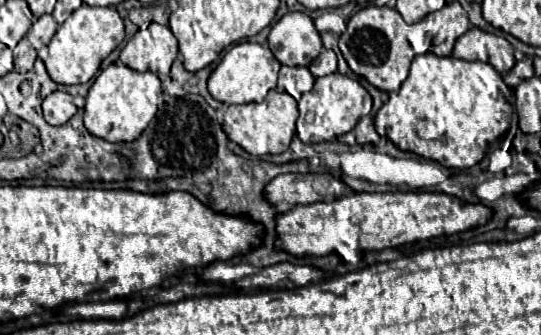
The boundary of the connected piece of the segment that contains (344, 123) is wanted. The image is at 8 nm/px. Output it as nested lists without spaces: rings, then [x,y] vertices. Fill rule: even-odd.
[[[340,73],[318,77],[314,89],[304,93],[302,99],[298,101],[300,117],[296,123],[296,133],[302,143],[330,141],[334,137],[352,131],[362,115],[370,114],[372,105],[372,97],[356,79],[350,79],[348,75],[340,75]]]

